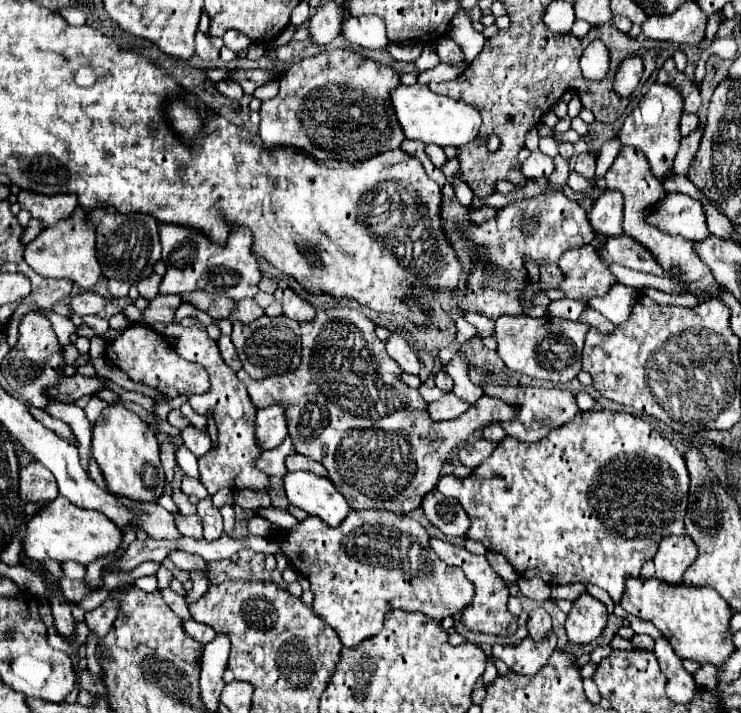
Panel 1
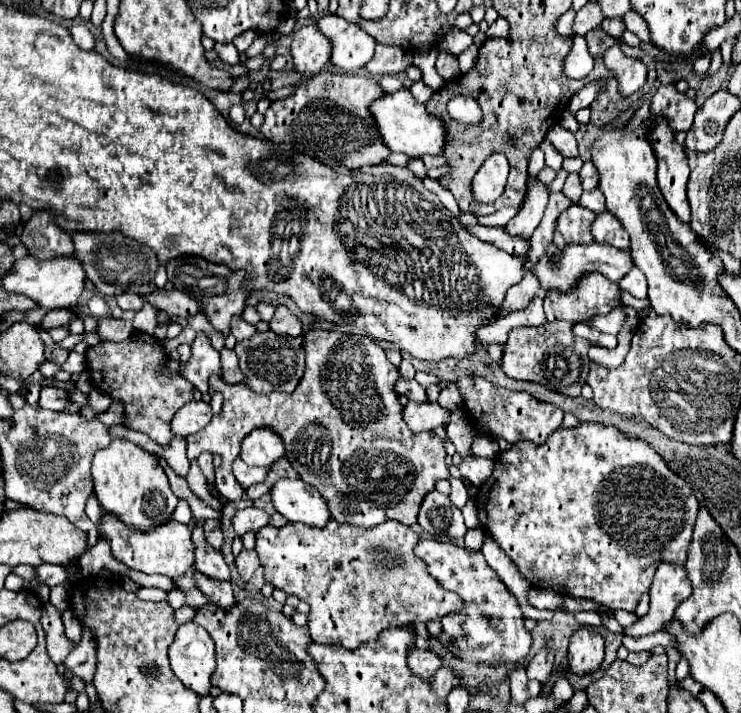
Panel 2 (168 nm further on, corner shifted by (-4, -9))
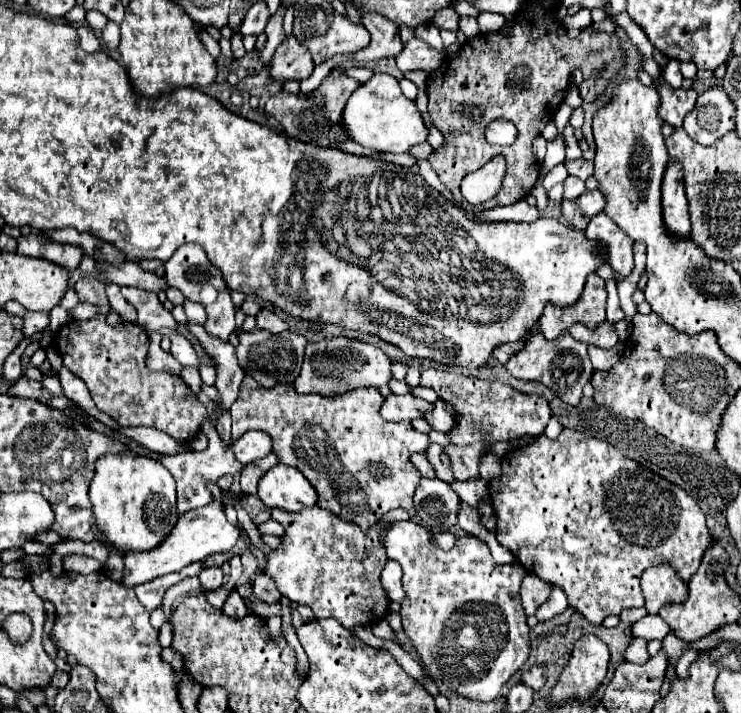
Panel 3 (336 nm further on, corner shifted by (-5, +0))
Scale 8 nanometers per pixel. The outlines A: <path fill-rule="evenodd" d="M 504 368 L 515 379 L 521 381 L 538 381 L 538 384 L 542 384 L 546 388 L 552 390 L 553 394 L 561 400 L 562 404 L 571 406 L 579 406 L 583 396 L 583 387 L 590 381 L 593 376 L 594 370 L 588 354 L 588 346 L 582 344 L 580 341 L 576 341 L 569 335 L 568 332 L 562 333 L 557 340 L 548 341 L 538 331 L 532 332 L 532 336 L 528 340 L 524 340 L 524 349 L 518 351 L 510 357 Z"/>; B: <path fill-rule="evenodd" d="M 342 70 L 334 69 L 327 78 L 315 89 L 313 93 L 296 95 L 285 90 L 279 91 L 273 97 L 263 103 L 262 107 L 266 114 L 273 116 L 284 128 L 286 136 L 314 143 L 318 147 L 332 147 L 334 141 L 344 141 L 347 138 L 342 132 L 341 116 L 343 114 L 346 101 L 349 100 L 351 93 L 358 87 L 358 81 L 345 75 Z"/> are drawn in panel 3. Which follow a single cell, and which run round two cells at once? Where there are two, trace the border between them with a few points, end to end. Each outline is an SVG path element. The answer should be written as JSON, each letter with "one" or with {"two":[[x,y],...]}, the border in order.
{"A":"one","B":"one"}

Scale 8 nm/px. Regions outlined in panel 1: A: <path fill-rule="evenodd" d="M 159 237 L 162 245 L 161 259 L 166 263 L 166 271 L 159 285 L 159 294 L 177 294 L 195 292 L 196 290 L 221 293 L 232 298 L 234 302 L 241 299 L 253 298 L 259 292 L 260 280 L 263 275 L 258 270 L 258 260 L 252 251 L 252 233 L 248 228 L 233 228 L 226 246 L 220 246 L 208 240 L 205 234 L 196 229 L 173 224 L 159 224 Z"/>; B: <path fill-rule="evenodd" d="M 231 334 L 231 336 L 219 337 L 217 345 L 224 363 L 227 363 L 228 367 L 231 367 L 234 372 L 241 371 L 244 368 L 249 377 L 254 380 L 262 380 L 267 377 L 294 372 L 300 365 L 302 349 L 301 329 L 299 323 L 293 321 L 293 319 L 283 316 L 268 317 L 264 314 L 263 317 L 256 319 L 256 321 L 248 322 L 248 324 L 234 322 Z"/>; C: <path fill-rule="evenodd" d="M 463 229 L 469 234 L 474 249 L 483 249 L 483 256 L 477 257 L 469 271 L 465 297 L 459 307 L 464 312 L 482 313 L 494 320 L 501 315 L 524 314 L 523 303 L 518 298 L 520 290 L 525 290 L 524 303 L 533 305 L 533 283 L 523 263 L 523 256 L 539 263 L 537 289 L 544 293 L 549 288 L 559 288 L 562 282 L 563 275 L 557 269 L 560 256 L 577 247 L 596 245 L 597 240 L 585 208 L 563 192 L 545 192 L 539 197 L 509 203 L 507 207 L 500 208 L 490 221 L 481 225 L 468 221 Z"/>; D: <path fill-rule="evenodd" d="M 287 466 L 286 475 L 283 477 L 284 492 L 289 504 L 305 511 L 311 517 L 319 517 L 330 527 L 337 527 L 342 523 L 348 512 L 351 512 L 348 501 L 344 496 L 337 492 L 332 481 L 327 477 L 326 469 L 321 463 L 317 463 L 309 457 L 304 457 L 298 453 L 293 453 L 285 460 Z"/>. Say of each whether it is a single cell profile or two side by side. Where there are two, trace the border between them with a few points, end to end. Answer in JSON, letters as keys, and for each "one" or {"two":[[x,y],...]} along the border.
{"A":"one","B":{"two":[[231,336],[230,340],[243,367]]},"C":"one","D":{"two":[[288,472],[308,470],[326,476]]}}

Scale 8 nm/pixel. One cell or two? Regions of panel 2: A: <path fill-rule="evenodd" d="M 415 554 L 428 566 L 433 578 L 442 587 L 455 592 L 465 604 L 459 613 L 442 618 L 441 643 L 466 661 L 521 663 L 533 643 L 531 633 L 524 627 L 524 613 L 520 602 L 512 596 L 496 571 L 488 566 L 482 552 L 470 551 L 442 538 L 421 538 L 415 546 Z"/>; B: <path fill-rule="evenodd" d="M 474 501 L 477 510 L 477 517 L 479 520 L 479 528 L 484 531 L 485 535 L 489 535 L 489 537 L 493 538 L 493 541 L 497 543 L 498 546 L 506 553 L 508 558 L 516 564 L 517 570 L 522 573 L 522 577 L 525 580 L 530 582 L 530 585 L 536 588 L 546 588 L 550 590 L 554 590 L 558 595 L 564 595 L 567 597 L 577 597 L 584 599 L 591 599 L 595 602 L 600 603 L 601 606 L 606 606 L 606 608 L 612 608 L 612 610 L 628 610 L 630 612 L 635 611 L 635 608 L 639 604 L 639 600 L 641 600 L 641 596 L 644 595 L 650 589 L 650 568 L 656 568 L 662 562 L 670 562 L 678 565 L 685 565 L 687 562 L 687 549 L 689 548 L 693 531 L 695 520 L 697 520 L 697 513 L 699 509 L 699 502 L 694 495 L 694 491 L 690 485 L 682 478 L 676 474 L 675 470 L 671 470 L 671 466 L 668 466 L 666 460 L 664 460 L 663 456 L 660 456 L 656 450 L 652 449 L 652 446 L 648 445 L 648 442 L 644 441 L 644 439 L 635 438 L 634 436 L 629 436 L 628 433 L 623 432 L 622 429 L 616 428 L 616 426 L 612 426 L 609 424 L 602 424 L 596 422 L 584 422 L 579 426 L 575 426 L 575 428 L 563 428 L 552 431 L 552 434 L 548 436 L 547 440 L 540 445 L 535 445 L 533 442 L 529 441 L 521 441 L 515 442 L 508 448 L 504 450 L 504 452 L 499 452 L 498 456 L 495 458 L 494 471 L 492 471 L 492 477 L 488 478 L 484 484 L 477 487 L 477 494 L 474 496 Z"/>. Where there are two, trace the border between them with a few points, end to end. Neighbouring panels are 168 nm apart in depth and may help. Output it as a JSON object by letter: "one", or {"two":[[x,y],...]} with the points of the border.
{"A":"one","B":"one"}

